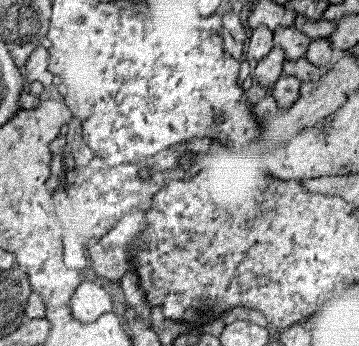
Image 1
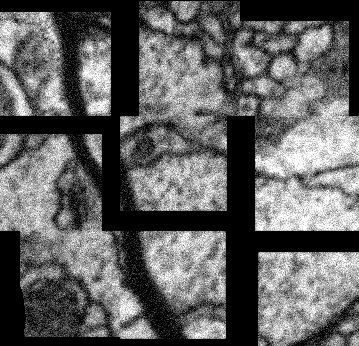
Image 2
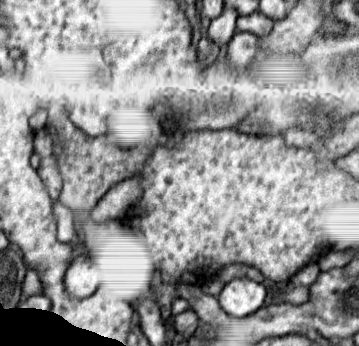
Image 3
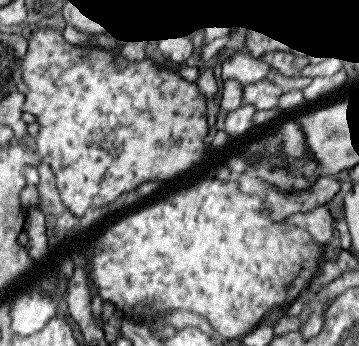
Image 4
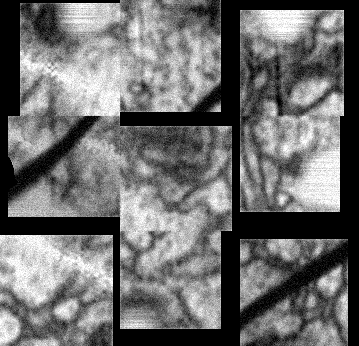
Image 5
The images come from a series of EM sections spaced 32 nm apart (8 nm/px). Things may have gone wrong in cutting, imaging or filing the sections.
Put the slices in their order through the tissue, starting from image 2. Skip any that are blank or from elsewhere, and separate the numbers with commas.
2, 1, 3, 4, 5

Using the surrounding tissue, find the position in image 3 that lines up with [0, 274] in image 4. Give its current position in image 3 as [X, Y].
[17, 202]

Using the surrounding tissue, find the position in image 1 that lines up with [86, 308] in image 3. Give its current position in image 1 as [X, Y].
[88, 335]

